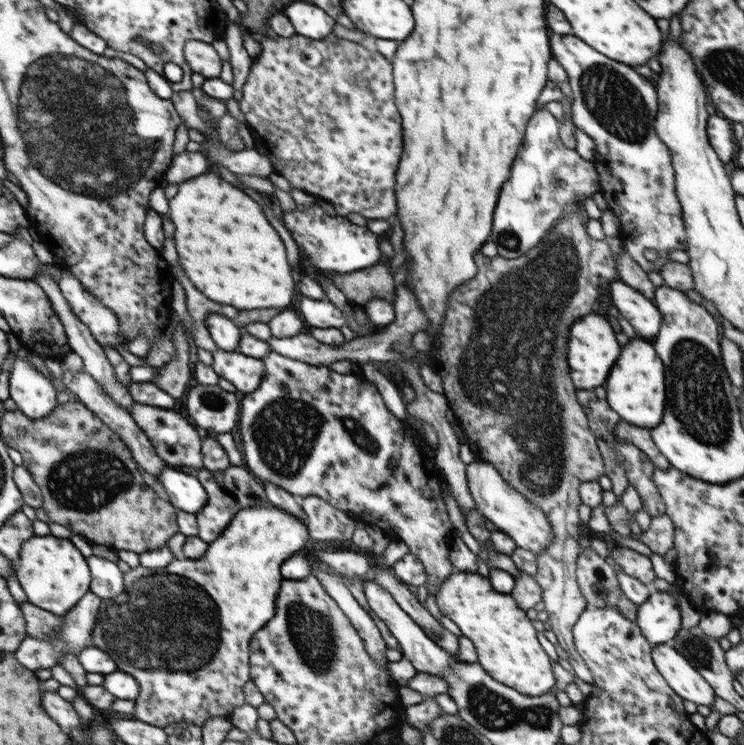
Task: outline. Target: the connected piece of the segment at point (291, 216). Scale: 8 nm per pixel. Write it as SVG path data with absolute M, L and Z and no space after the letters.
M295 204L295 210L284 210L284 224L286 228L290 230L292 238L296 240L296 244L302 248L302 256L314 266L316 272L329 277L331 274L350 274L350 272L356 272L369 268L370 266L379 264L382 253L379 247L379 241L381 236L374 234L367 225L359 226L353 224L347 217L342 217L336 214L335 217L329 216L324 213L318 206L312 206L310 208L302 208Z

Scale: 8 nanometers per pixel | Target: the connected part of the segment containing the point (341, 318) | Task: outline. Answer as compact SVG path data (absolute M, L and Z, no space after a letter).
M306 296L302 297L300 310L308 329L311 328L339 328L345 330L347 314L341 311L326 296L320 300L312 300Z

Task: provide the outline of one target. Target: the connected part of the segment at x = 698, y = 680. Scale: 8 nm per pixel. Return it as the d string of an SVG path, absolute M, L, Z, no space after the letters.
M666 643L652 649L651 656L660 675L678 696L697 705L713 706L717 695L712 686L684 656L680 656L670 645L666 646Z

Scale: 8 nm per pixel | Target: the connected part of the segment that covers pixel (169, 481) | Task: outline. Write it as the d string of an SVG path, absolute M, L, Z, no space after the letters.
M167 465L161 470L158 480L164 489L163 496L170 501L170 504L175 505L177 510L196 514L209 502L207 489L203 487L203 483L199 480L199 477L194 477L184 470L180 472L179 469L170 468Z

